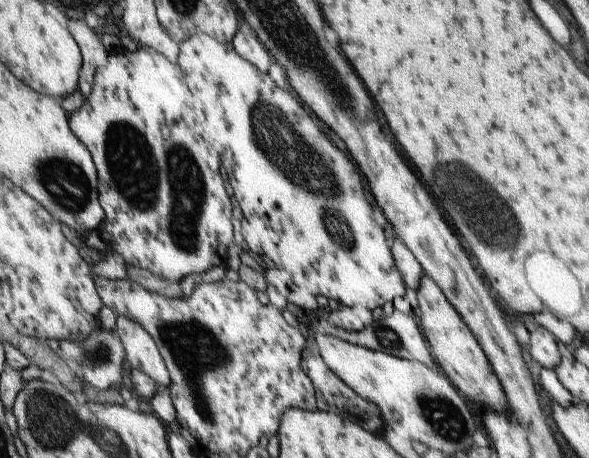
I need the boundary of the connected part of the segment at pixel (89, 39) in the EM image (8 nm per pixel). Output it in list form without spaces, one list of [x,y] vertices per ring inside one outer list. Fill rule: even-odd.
[[[69,18],[69,27],[73,32],[75,39],[79,42],[83,52],[83,69],[81,69],[81,90],[83,96],[89,99],[89,95],[93,93],[93,85],[95,85],[95,75],[99,71],[99,67],[109,63],[110,51],[104,44],[102,37],[99,37],[85,20],[73,20]]]

